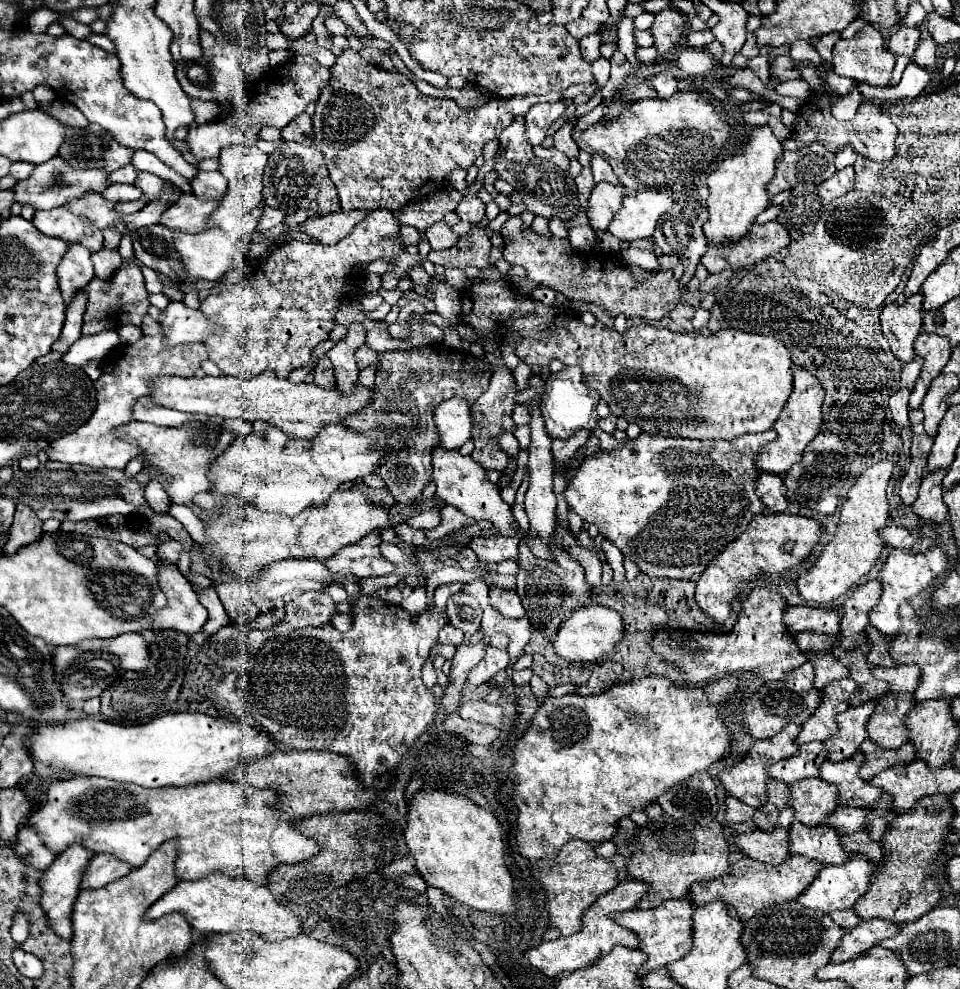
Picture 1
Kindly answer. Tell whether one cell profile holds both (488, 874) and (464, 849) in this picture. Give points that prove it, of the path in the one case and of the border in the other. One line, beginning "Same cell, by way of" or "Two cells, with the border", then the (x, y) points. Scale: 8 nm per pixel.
Same cell, by way of (478, 858)

